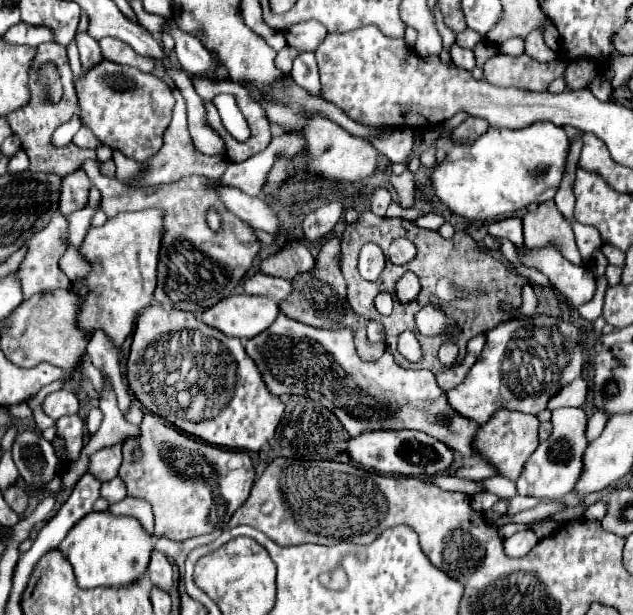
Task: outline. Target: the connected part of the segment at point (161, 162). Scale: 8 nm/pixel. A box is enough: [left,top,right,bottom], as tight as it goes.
[113,89,230,187]

